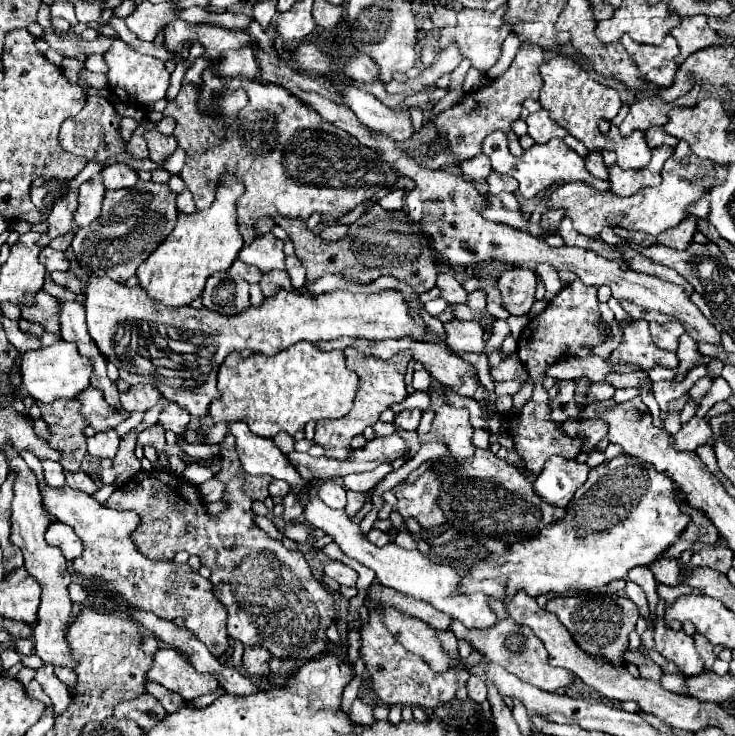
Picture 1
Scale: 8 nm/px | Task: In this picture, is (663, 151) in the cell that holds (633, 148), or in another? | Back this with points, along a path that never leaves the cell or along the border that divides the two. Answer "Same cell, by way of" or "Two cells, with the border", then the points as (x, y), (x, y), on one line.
Two cells, with the border (616, 164), (621, 169), (624, 170), (642, 169), (643, 167), (646, 167), (649, 164), (652, 148)

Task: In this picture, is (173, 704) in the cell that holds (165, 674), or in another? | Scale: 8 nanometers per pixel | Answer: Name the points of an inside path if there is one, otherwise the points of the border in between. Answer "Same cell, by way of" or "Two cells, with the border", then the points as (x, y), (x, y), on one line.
Two cells, with the border (146, 680), (163, 685), (169, 691), (178, 693), (189, 702)

